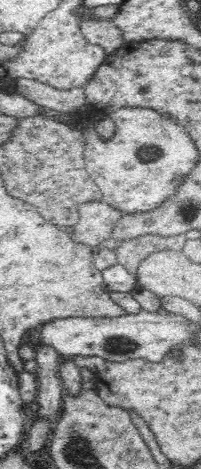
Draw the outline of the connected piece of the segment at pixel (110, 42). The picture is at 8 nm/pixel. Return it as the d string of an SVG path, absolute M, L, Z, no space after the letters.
M83 18L80 25L85 39L91 44L103 47L105 56L119 51L128 44L124 42L122 30L111 20Z

